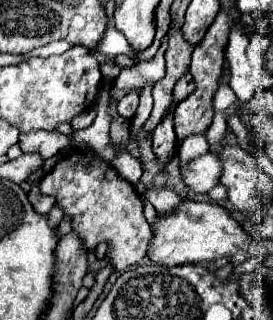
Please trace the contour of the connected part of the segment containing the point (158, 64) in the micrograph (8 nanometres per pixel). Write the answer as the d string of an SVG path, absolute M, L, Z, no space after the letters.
M163 37L161 47L157 49L153 59L139 61L137 65L129 69L121 69L119 77L115 79L115 87L117 89L137 89L137 87L145 87L147 83L161 81L165 75L165 59L163 59L165 49L167 49L167 37Z

